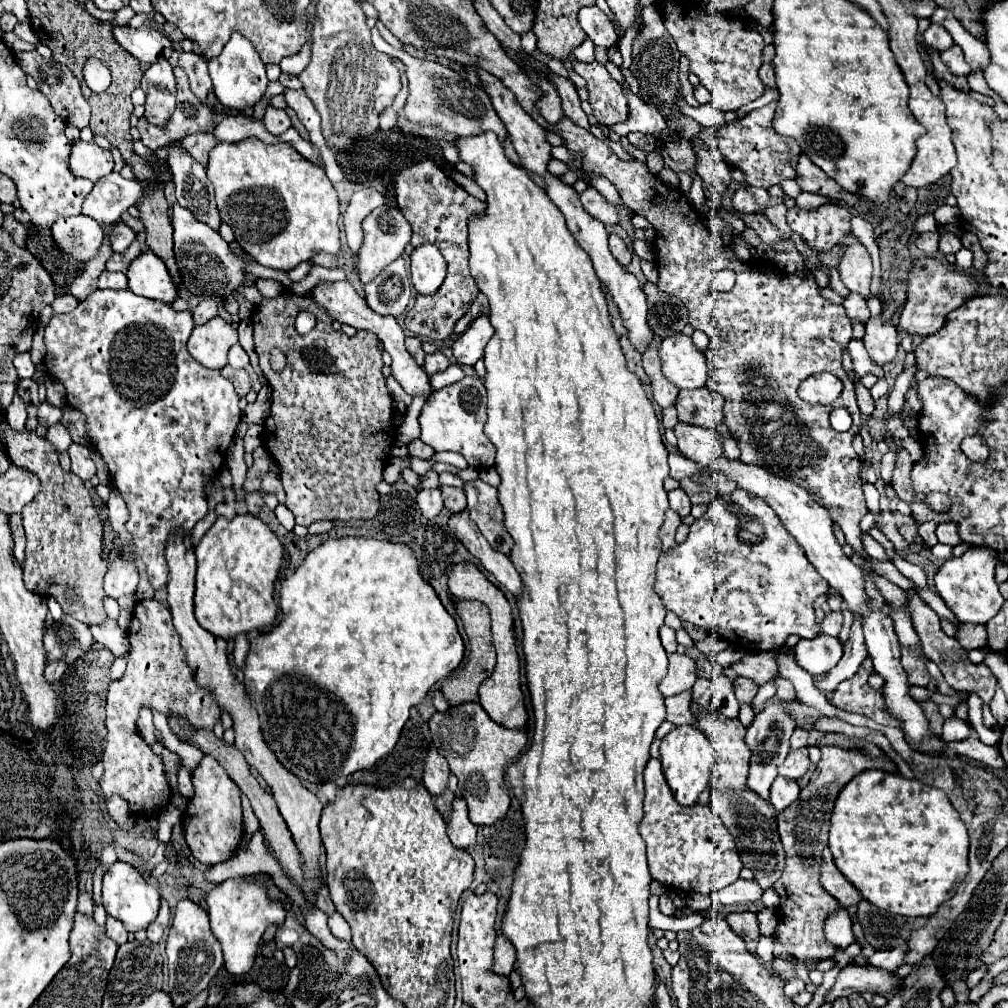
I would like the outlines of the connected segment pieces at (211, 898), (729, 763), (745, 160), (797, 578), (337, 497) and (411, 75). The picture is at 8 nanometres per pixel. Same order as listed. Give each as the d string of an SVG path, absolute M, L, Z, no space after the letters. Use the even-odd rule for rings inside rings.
M232 878L224 880L216 888L212 888L206 894L206 904L208 904L208 916L210 916L210 926L218 942L222 944L224 952L224 968L230 974L246 974L256 958L258 942L264 934L264 930L270 924L282 924L286 910L280 902L272 902L266 896L266 890L246 878Z
M690 702L690 710L696 718L694 728L704 732L712 742L716 750L716 760L714 760L714 772L712 772L712 802L710 810L724 822L728 832L734 836L742 864L746 868L754 868L754 880L762 888L770 888L784 870L784 850L778 838L776 830L776 814L768 802L758 798L748 786L746 786L746 776L748 776L748 764L750 764L750 750L744 742L746 728L742 726L740 720L726 718L722 714L710 712L702 708L698 702Z
M770 102L758 110L752 110L748 116L738 118L732 124L726 124L724 128L718 130L702 130L700 138L706 142L708 148L718 148L724 156L724 160L740 168L746 174L746 184L748 186L762 186L770 188L784 178L794 178L796 176L796 162L800 156L800 146L794 142L794 138L786 138L776 134L772 120L774 120L774 110L778 102Z
M734 490L732 494L724 494L718 496L706 510L706 514L702 518L698 518L692 526L690 526L690 534L686 538L684 544L678 544L676 548L672 548L670 552L662 552L658 566L656 566L656 586L654 586L656 594L662 598L666 610L676 612L682 620L692 622L700 628L706 628L710 634L728 640L730 644L738 646L752 646L756 650L774 650L786 644L786 638L790 634L798 634L800 638L814 638L820 634L820 626L814 620L814 602L816 598L820 598L822 594L830 592L828 582L814 570L814 566L810 566L806 554L802 554L802 546L798 546L798 542L794 542L794 536L782 526L782 522L778 520L778 516L774 514L774 510L770 510L770 506L766 506L766 502L758 496L752 496L744 490Z
M280 294L278 298L272 298L272 300L264 298L252 312L252 326L254 326L254 346L256 346L256 354L260 358L260 368L268 378L268 386L272 388L272 408L270 408L270 414L264 422L264 446L280 468L282 484L284 484L284 490L286 490L286 506L294 512L296 524L302 524L302 526L308 528L310 524L314 524L318 520L352 520L352 518L372 520L380 510L380 494L376 490L376 484L382 482L382 472L388 464L390 452L392 452L394 442L396 442L396 426L394 426L394 410L392 410L394 406L392 406L392 396L390 396L388 386L386 386L386 378L382 376L384 364L382 364L382 352L380 352L380 346L378 346L378 336L370 334L366 330L358 330L350 338L344 332L334 330L332 324L330 324L330 316L322 308L318 308L308 296L294 296L294 294ZM300 310L308 310L316 316L316 326L308 334L298 334L296 328L294 328L294 320L296 320ZM274 348L278 348L286 356L286 366L280 372L274 372L270 368L270 352Z
M400 52L398 58L404 62L408 76L408 100L404 104L404 116L408 118L410 124L432 126L440 132L456 134L456 136L474 136L492 130L494 134L498 134L500 142L504 142L506 128L498 118L488 94L482 88L472 86L456 70L444 64L414 58L406 52Z

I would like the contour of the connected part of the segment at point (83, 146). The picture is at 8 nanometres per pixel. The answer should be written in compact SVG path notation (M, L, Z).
M76 142L70 154L70 172L96 182L114 170L112 154L94 142Z

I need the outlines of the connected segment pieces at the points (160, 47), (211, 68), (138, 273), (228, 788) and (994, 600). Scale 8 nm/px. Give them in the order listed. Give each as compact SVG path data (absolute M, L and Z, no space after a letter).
M114 26L112 34L114 40L140 62L154 64L158 60L168 60L172 54L170 38L152 26L140 26L138 30L130 26Z
M234 32L232 38L228 40L226 48L222 50L220 56L216 56L214 60L208 62L208 72L210 78L214 82L214 94L216 98L228 106L228 108L236 108L236 110L244 110L248 106L254 106L260 102L260 98L266 92L268 86L268 78L266 78L266 68L264 62L260 60L258 52L254 50L252 42L246 40L242 34Z
M150 250L130 264L128 288L138 296L166 304L172 304L176 298L176 288L164 262Z
M204 756L200 766L192 774L194 782L194 798L188 804L188 810L182 818L186 828L186 842L192 848L192 856L202 864L218 864L228 860L242 838L242 804L240 790L226 774L226 770L210 756Z
M988 546L968 548L960 558L950 558L942 564L938 574L934 576L934 584L946 606L958 616L960 622L970 624L986 624L1004 604L1002 594L998 592L998 584L994 582L994 568L998 562L996 550Z

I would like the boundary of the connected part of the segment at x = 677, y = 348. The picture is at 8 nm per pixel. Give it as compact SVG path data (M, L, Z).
M678 332L678 334L662 340L660 358L662 358L664 376L672 384L676 384L678 388L700 388L700 386L704 386L704 382L706 382L706 354L694 346L690 336Z

